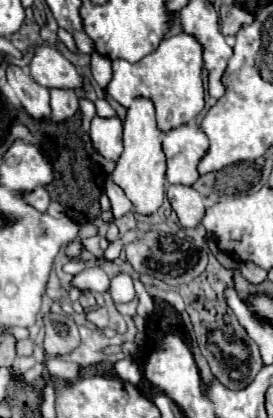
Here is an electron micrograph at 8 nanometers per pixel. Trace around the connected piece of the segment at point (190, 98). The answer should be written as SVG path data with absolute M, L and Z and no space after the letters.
M176 34L162 40L160 46L140 62L130 64L126 60L112 60L112 68L114 76L108 84L108 94L124 108L128 108L136 98L148 98L154 104L156 124L162 132L192 122L204 108L202 48L194 36Z

